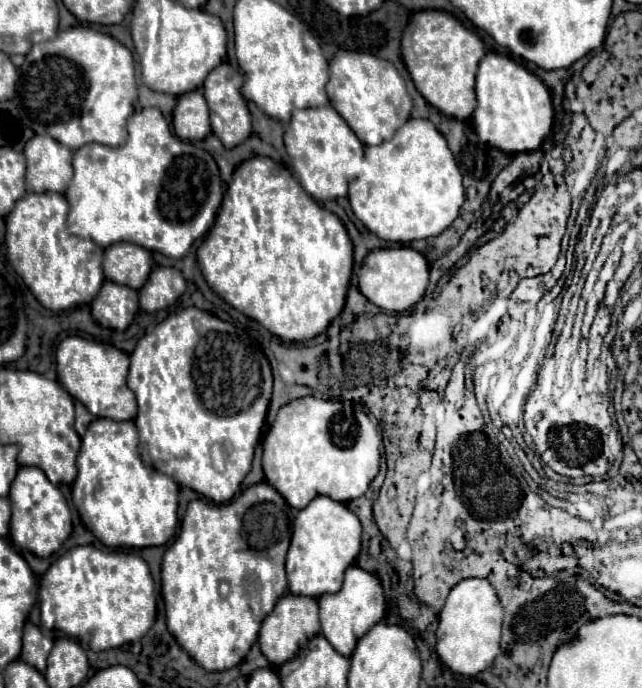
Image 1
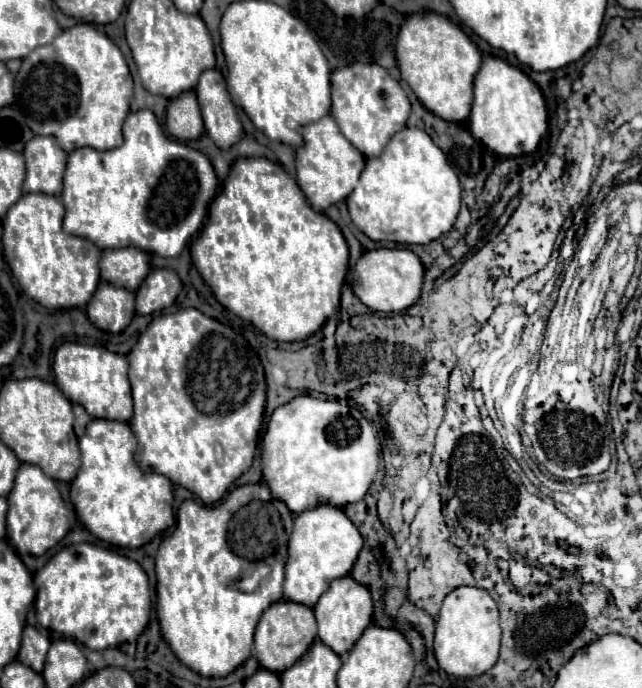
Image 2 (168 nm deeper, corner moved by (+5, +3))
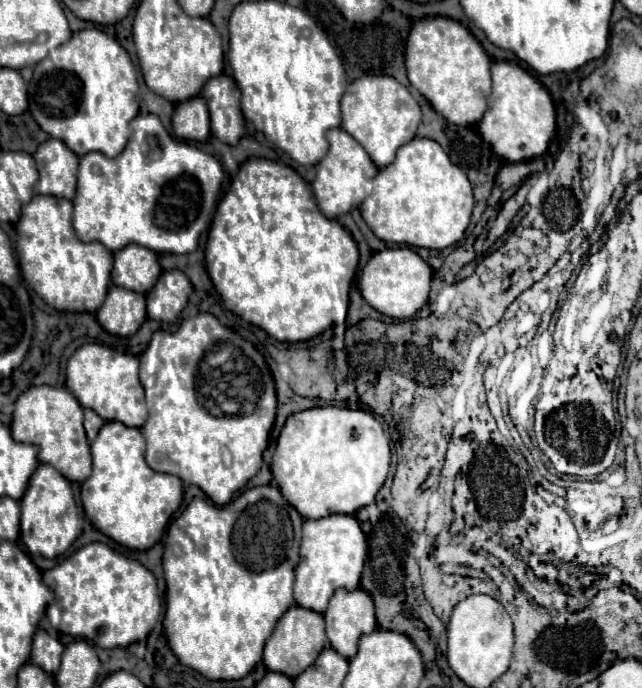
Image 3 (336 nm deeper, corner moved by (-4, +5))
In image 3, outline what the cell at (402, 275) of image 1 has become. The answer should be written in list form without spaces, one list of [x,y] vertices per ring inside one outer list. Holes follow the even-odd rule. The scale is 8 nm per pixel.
[[[386,248],[370,258],[366,268],[362,270],[358,286],[364,300],[380,314],[390,318],[410,318],[428,302],[432,274],[434,270],[414,250]]]

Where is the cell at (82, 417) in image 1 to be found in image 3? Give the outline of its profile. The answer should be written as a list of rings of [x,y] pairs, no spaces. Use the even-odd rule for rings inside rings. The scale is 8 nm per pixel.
[[[88,408],[84,410],[84,428],[86,428],[86,436],[90,442],[96,438],[102,424],[104,424],[104,420],[94,410],[88,410]]]

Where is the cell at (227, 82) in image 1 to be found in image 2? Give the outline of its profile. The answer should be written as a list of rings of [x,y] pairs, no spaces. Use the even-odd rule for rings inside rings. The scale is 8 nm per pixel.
[[[215,68],[203,72],[195,92],[201,106],[207,136],[221,150],[233,146],[241,138],[243,128],[235,104],[231,104],[231,96],[227,92],[223,74]]]

